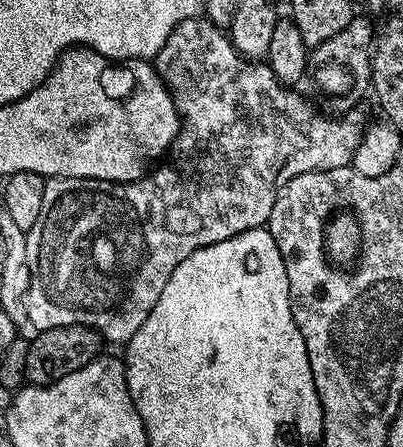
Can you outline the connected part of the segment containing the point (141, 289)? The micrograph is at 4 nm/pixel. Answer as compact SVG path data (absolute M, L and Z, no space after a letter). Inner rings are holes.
M205 17L180 21L152 62L174 98L180 120L178 135L168 158L157 166L158 172L156 169L137 183L47 178L40 217L36 217L36 225L26 232L30 270L26 323L34 326L35 332L68 329L75 320L85 320L86 329L99 331L104 338L119 345L129 343L136 329L144 325L148 313L152 313L152 305L160 301L172 269L188 253L195 252L194 245L206 241L207 247L208 241L228 241L236 233L269 224L274 204L270 200L270 185L280 155L288 155L288 145L304 147L313 171L348 167L354 162L356 145L362 139L361 126L357 127L350 119L314 119L313 109L297 95L297 90L283 87L265 62L248 61L240 55L229 34ZM260 165L266 165L266 171L260 173ZM248 175L258 175L260 189L252 187L256 183L254 179L246 183Z

